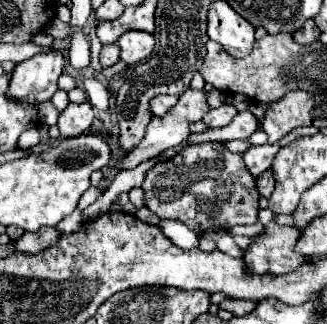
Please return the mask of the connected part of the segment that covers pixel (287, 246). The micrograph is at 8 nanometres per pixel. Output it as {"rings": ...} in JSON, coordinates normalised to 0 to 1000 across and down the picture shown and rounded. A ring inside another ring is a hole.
{"rings":[[[817,691],[804,722],[774,735],[774,753],[761,753],[749,772],[743,772],[743,809],[749,809],[749,827],[755,840],[768,846],[878,846],[878,840],[896,840],[902,827],[914,827],[920,815],[933,815],[933,790],[908,784],[896,772],[902,747],[914,735],[914,710],[908,704],[890,704],[890,698],[853,698],[853,691]]]}

